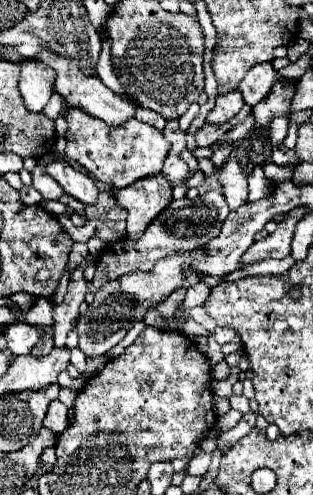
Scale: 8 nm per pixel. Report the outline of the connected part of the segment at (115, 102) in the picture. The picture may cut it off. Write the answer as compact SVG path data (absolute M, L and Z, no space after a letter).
M39 53L41 61L49 63L55 71L57 71L57 81L55 81L55 89L57 93L61 93L67 101L67 107L79 107L85 113L89 113L91 117L97 117L101 121L105 121L109 127L119 127L125 125L133 115L135 115L135 103L129 99L123 99L119 95L115 95L109 87L105 87L97 77L87 77L85 73L77 71L75 65L69 65L65 61L65 57L57 57L55 53Z

